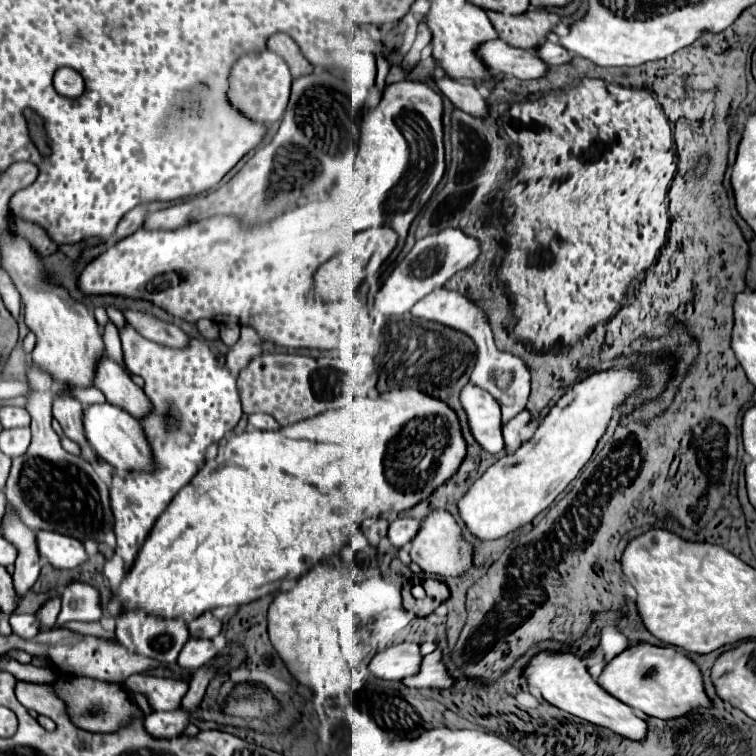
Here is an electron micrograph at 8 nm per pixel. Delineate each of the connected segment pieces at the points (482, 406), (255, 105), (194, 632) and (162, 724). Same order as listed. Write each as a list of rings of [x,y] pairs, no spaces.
[[[466,384],[460,392],[460,404],[468,416],[472,436],[480,448],[488,454],[498,454],[504,448],[504,442],[500,430],[500,406],[496,400],[486,390]]]
[[[268,48],[262,52],[250,52],[240,56],[240,60],[230,70],[228,102],[248,120],[268,126],[282,118],[282,112],[286,110],[290,96],[290,82],[292,82],[290,68],[286,60],[282,60],[282,56],[270,52]]]
[[[210,612],[194,618],[190,624],[188,624],[188,630],[190,630],[190,636],[192,638],[208,638],[212,640],[214,636],[220,634],[222,630],[222,622],[218,618],[214,618]]]
[[[178,708],[174,712],[148,714],[144,720],[144,728],[152,738],[172,740],[172,738],[178,738],[182,734],[186,722],[188,722],[188,714],[182,708]]]

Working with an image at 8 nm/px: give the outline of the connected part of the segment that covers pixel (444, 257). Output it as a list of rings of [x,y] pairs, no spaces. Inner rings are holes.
[[[446,228],[440,234],[426,236],[414,244],[414,248],[396,264],[396,268],[390,272],[382,288],[374,294],[372,306],[384,316],[402,316],[410,312],[410,308],[430,294],[436,288],[442,288],[446,280],[450,280],[458,270],[464,270],[470,266],[480,254],[478,242],[466,234],[462,234],[456,228]]]

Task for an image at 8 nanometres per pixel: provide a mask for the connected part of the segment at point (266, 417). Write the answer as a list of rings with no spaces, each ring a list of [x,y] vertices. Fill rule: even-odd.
[[[256,412],[256,414],[250,414],[248,416],[248,424],[256,430],[278,430],[280,424],[270,416],[270,414],[264,414],[264,412]]]

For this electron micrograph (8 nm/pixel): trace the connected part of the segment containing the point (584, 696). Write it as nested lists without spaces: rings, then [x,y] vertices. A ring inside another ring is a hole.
[[[542,650],[538,654],[534,654],[526,668],[524,668],[524,676],[530,688],[538,690],[540,696],[544,700],[548,700],[550,704],[558,706],[564,712],[570,712],[572,716],[578,716],[586,722],[604,726],[620,736],[632,738],[632,740],[642,740],[648,732],[648,726],[644,722],[644,718],[636,716],[630,706],[622,704],[620,700],[616,700],[614,696],[610,696],[586,670],[584,662],[580,656],[572,654],[572,652],[556,652],[556,650]]]

